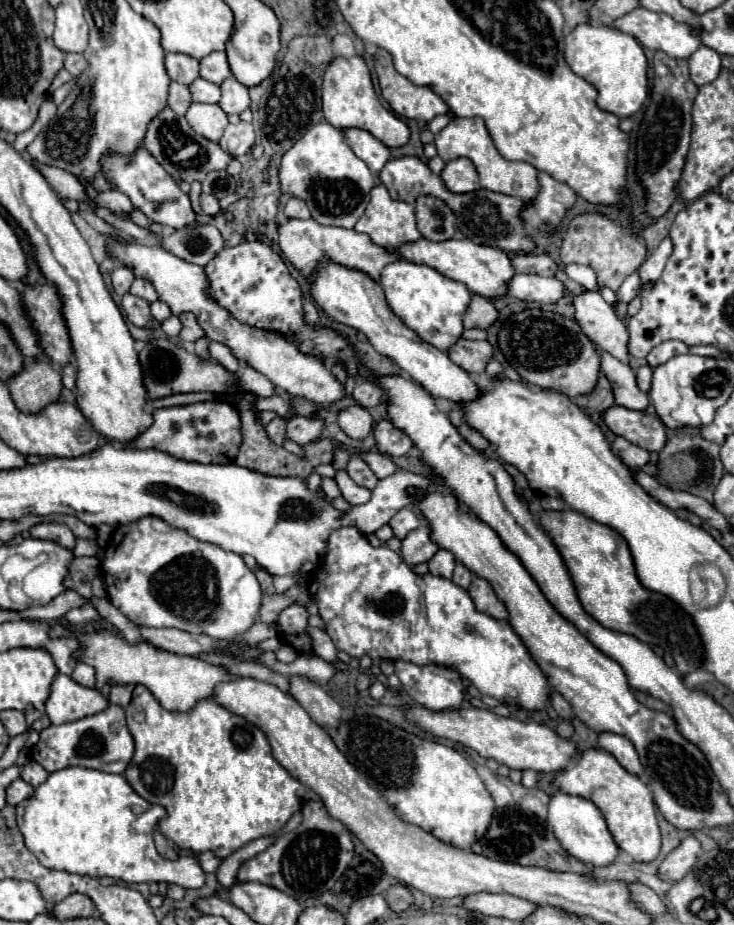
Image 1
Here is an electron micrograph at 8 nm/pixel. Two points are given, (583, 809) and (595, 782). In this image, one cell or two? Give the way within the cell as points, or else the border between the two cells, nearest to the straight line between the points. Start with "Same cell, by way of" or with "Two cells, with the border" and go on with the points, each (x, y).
Two cells, with the border (554, 791), (573, 795), (574, 797), (583, 797), (588, 799), (588, 801), (592, 801), (602, 812), (614, 841), (616, 841), (617, 846), (621, 849)

